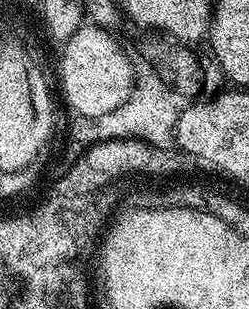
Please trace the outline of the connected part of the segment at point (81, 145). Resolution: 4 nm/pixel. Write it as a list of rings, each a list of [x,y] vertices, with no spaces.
[[[159,76],[151,87],[140,89],[138,94],[132,94],[131,104],[114,107],[114,111],[106,111],[106,115],[94,115],[93,117],[76,115],[71,119],[72,122],[70,120],[67,122],[66,133],[72,136],[72,149],[64,150],[72,153],[72,157],[78,160],[87,149],[94,147],[94,143],[123,137],[137,137],[154,147],[163,149],[173,148],[176,125],[180,121],[180,115],[169,99],[163,76]]]

